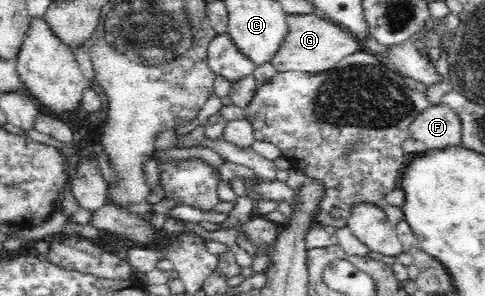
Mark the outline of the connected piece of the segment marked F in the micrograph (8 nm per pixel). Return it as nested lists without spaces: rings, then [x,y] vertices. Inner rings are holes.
[[[444,104],[428,106],[419,113],[409,125],[410,137],[424,145],[425,150],[442,150],[448,147],[461,145],[462,126],[455,111]]]

